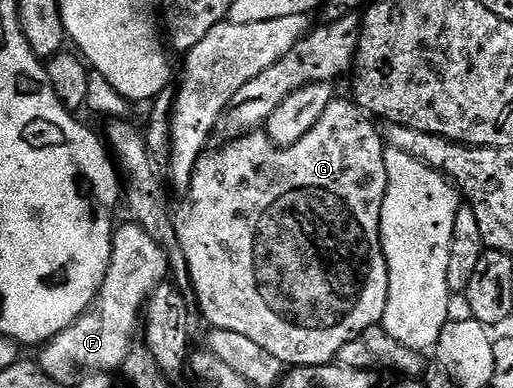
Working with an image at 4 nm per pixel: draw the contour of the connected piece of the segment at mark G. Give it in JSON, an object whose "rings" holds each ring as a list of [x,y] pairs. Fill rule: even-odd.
{"rings":[[[334,97],[333,102],[327,104],[327,112],[315,120],[315,128],[311,128],[303,140],[290,146],[275,145],[268,133],[260,128],[242,138],[226,141],[222,150],[206,149],[197,162],[189,189],[184,191],[181,207],[175,210],[175,232],[179,236],[183,256],[187,256],[191,287],[197,292],[197,300],[210,327],[247,336],[247,340],[259,344],[263,352],[275,356],[289,368],[325,366],[334,361],[345,344],[360,339],[367,328],[380,323],[389,299],[389,269],[381,247],[381,213],[389,187],[385,163],[387,142],[382,131],[381,134],[377,131],[378,123],[356,101],[346,98]]]}

